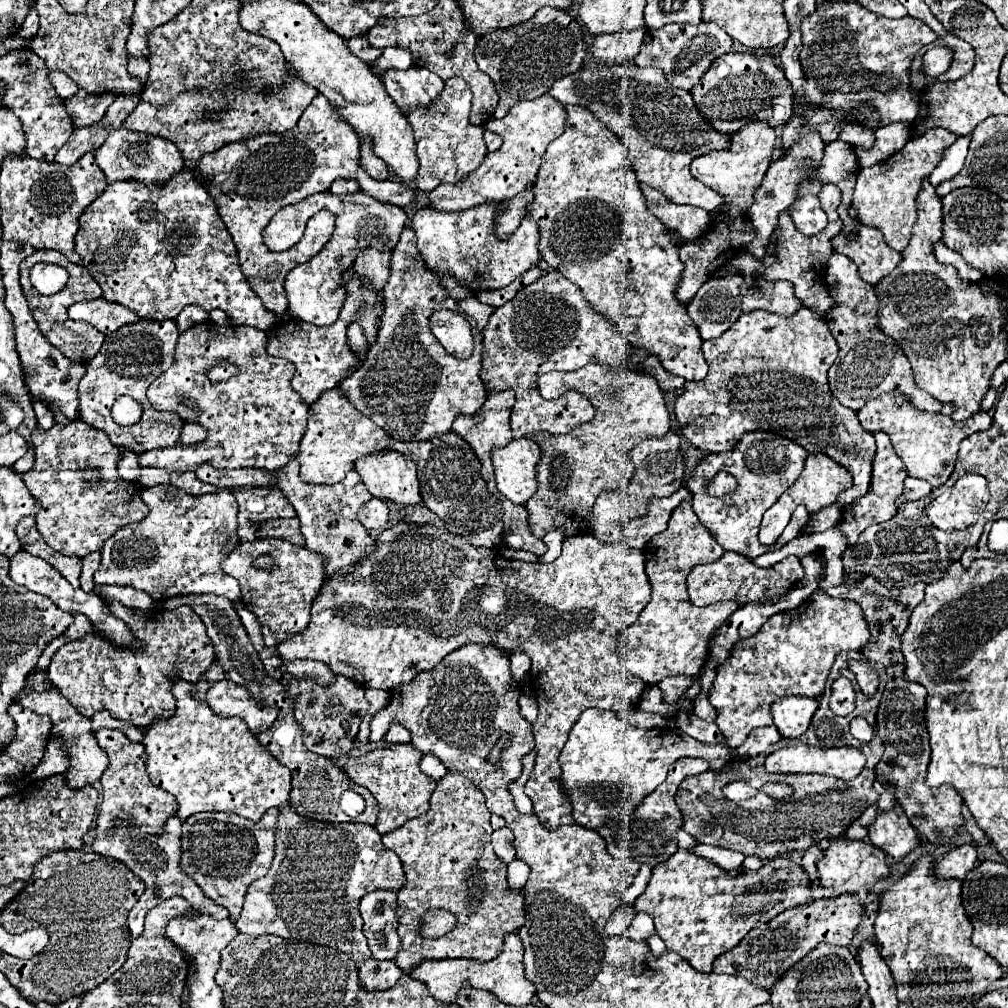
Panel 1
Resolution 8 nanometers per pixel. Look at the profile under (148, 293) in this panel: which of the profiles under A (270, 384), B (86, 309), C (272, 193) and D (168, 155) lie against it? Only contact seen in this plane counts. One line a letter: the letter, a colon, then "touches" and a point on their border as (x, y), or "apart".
A: touches (250, 326)
B: touches (121, 305)
C: touches (237, 254)
D: touches (147, 182)

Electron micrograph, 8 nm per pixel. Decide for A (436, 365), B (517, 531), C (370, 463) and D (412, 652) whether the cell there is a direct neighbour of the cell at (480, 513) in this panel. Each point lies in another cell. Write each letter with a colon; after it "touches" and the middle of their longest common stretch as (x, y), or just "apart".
A: touches (427, 440)
B: touches (501, 516)
C: touches (416, 471)
D: touches (468, 539)

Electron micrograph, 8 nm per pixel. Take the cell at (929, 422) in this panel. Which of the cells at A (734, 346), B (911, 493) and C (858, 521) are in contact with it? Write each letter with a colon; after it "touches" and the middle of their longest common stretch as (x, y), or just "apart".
A: touches (861, 424)
B: touches (922, 479)
C: touches (894, 449)

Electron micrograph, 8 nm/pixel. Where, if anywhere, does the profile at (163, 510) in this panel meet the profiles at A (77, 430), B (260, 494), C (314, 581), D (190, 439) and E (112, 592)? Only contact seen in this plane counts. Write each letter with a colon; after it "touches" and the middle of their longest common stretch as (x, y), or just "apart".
A: touches (130, 523)
B: touches (237, 524)
C: touches (230, 575)
D: apart
E: touches (132, 587)

